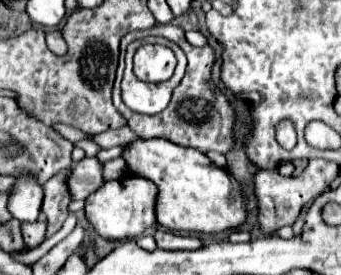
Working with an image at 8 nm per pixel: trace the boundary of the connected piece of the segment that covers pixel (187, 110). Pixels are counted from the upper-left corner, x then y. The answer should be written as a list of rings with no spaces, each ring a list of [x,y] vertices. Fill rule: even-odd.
[[[157,25],[157,27],[153,27],[151,31],[145,31],[145,33],[141,33],[141,31],[127,33],[120,41],[118,68],[112,90],[113,105],[127,119],[127,125],[131,127],[131,131],[135,131],[141,139],[161,137],[161,139],[167,139],[171,143],[183,145],[183,147],[197,147],[197,149],[203,149],[203,151],[213,149],[213,151],[219,151],[219,153],[229,153],[233,149],[233,141],[235,141],[233,127],[235,127],[237,115],[235,115],[233,107],[229,105],[227,97],[213,89],[213,77],[211,77],[213,65],[215,65],[215,51],[213,51],[213,47],[209,47],[209,45],[207,47],[193,47],[191,43],[187,43],[185,33],[183,33],[181,27],[175,27],[175,25]],[[143,35],[163,35],[167,39],[175,41],[183,49],[183,53],[187,55],[187,61],[189,61],[187,63],[187,73],[185,73],[181,85],[175,89],[169,107],[165,111],[161,111],[159,115],[153,115],[153,117],[133,115],[133,111],[129,111],[125,107],[125,103],[121,101],[121,81],[125,68],[126,50],[131,41],[141,39]]]

